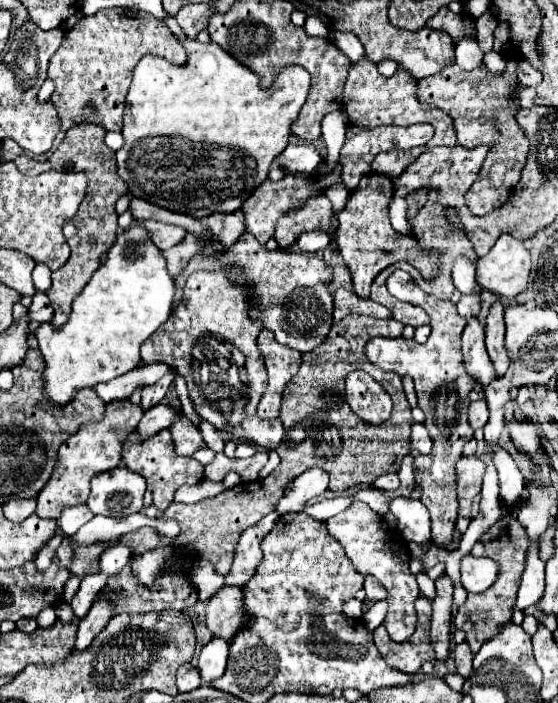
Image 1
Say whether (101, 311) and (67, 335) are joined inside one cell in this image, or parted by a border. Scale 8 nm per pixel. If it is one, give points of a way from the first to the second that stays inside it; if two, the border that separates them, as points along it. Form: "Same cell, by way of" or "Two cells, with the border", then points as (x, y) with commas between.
Same cell, by way of (85, 322)

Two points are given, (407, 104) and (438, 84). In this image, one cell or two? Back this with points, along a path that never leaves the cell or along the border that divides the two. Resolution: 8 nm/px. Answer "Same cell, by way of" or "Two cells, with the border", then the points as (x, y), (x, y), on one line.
Two cells, with the border (417, 79), (415, 93), (418, 102), (431, 106), (433, 109), (442, 109), (454, 119), (457, 145)

